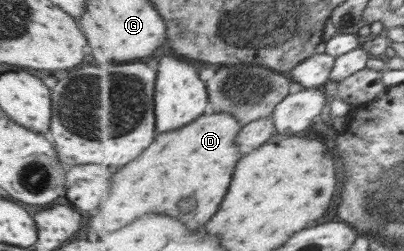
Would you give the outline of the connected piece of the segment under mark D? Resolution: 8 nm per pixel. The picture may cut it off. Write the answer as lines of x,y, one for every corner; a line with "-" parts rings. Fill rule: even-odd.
218,111
204,114
196,123
186,125
184,133
180,129
176,133
161,133
148,153
142,153
136,161
132,161
132,165
126,165
116,173
112,205
104,199
102,205
96,207
96,215
88,219
88,227
98,233
110,233
126,227
146,213
164,213
172,217
192,213
192,219
180,221
188,227
192,221
192,229
202,227
220,209
230,189
230,181
242,152
236,141
243,126
235,115

